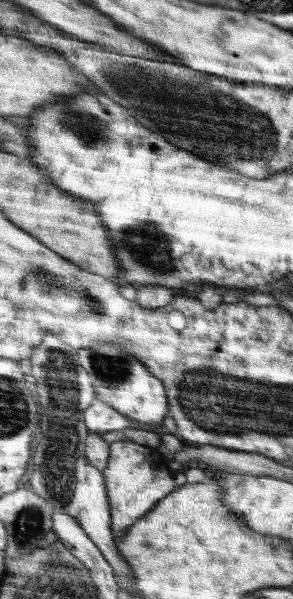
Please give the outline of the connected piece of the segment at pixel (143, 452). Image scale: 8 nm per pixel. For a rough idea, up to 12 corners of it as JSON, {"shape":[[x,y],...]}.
{"shape":[[110,444],[102,470],[115,540],[177,485],[169,460]]}

